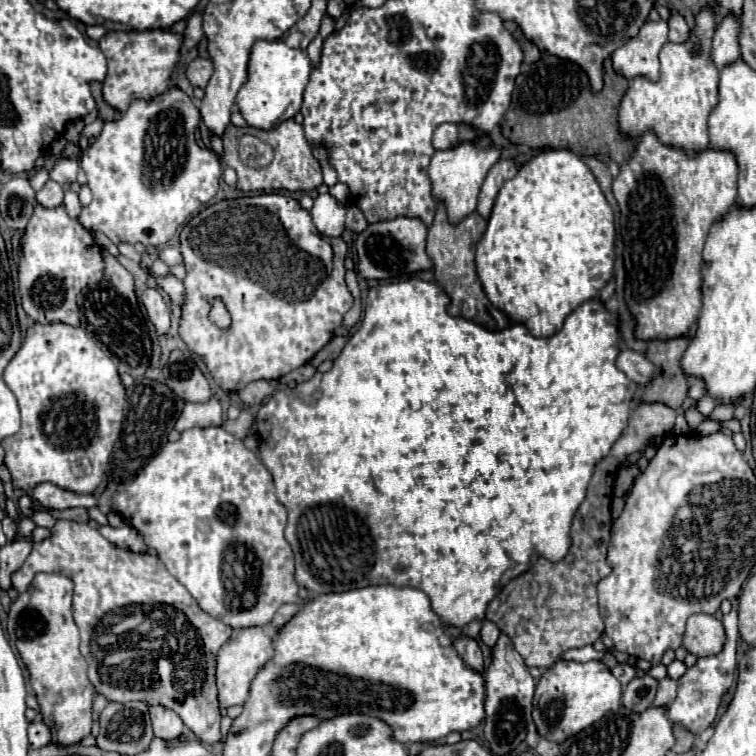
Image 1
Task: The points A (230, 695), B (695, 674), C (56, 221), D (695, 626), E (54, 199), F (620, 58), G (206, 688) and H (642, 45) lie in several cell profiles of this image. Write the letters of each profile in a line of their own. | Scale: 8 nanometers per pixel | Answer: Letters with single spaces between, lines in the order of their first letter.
A
B
C
D
E
F H
G

